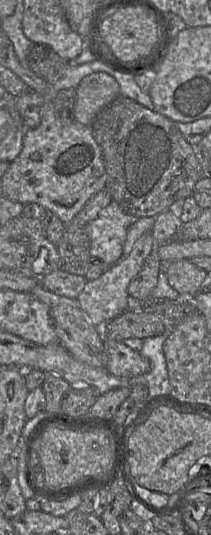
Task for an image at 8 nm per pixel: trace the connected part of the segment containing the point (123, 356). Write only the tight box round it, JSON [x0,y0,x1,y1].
[105,340,151,379]

